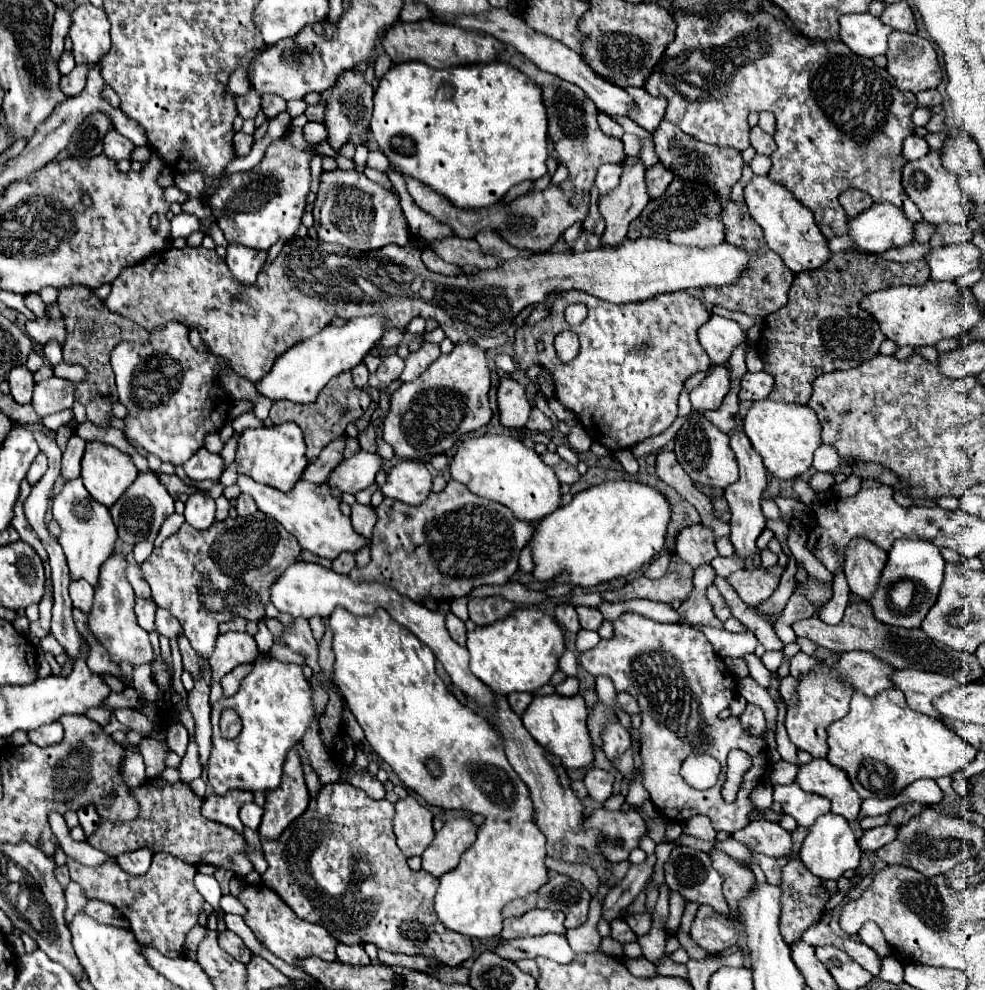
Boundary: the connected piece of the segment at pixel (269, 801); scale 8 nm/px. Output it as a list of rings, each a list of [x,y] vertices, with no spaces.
[[[296,748],[290,750],[284,762],[284,776],[278,790],[266,794],[266,806],[258,834],[262,840],[276,840],[290,822],[308,808],[310,796],[304,784],[304,772]]]

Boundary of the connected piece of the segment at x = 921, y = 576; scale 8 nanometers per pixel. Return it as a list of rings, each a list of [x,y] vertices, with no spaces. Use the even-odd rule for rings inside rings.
[[[906,538],[896,540],[892,550],[888,552],[888,562],[886,562],[880,586],[878,586],[872,602],[870,602],[874,616],[878,620],[882,620],[884,624],[892,624],[892,626],[902,626],[902,628],[920,626],[920,622],[924,620],[924,616],[928,614],[928,610],[934,606],[934,602],[938,598],[938,592],[940,592],[940,586],[942,586],[942,580],[944,580],[944,566],[946,566],[946,560],[942,558],[940,550],[934,544],[922,542],[922,540],[906,540]],[[902,580],[910,580],[916,586],[916,594],[914,594],[908,608],[898,608],[890,600],[892,588]]]

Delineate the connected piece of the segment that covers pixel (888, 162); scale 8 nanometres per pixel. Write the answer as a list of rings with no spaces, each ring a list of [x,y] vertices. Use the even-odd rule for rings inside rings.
[[[738,10],[722,14],[718,22],[690,14],[676,14],[674,20],[678,24],[676,38],[668,44],[662,60],[644,86],[652,96],[662,94],[668,98],[666,120],[702,142],[732,146],[742,152],[750,146],[748,114],[762,110],[774,112],[778,150],[770,156],[772,167],[768,176],[786,186],[798,202],[814,212],[814,222],[826,238],[848,232],[848,219],[839,202],[840,192],[846,188],[864,190],[874,202],[890,202],[898,206],[912,224],[924,222],[920,210],[912,204],[900,184],[900,170],[906,164],[902,156],[902,140],[914,132],[910,114],[916,108],[916,96],[914,92],[898,92],[898,88],[894,88],[894,76],[890,76],[886,68],[878,68],[874,60],[854,54],[842,42],[808,40],[802,34],[794,34],[768,12],[756,14],[750,20]],[[740,38],[744,40],[742,50],[720,56],[720,50],[732,48]],[[860,128],[866,130],[868,140],[854,142],[852,132],[856,134]]]

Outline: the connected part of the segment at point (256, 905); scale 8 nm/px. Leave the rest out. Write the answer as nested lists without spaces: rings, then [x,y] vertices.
[[[246,884],[242,888],[238,900],[248,908],[244,922],[252,928],[256,938],[284,962],[294,964],[294,960],[298,960],[302,956],[318,956],[322,960],[336,960],[334,950],[338,946],[338,940],[334,940],[334,936],[330,936],[330,932],[326,932],[326,928],[322,928],[318,924],[310,924],[310,922],[294,916],[294,912],[280,900],[280,896],[276,896],[276,892],[268,890],[264,884],[256,884],[256,886]]]

